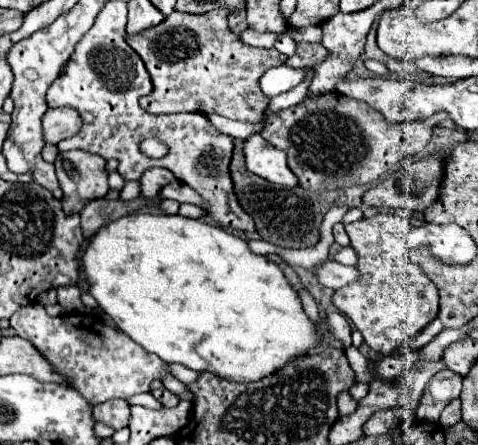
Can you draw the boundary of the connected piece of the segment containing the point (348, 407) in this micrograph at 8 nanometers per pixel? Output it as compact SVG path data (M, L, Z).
M343 391L341 395L339 395L339 415L341 417L345 417L345 415L351 415L355 409L357 409L357 405L355 405L355 399L349 395L349 391Z

